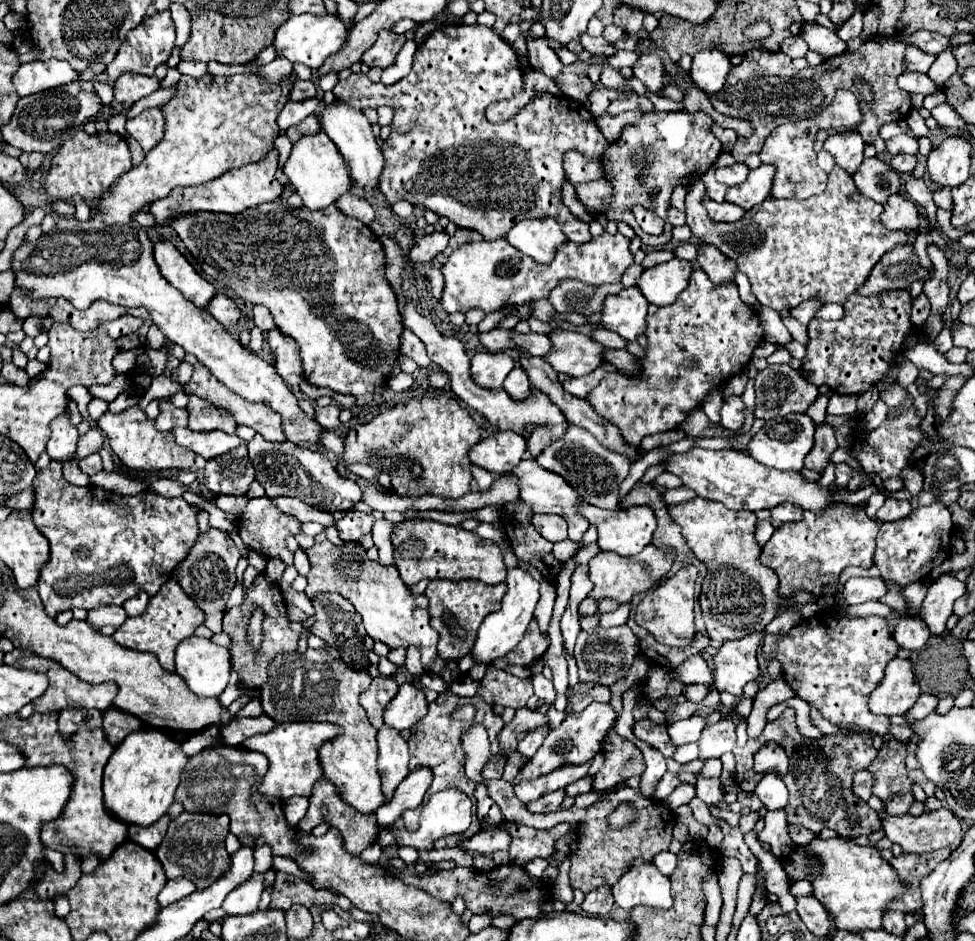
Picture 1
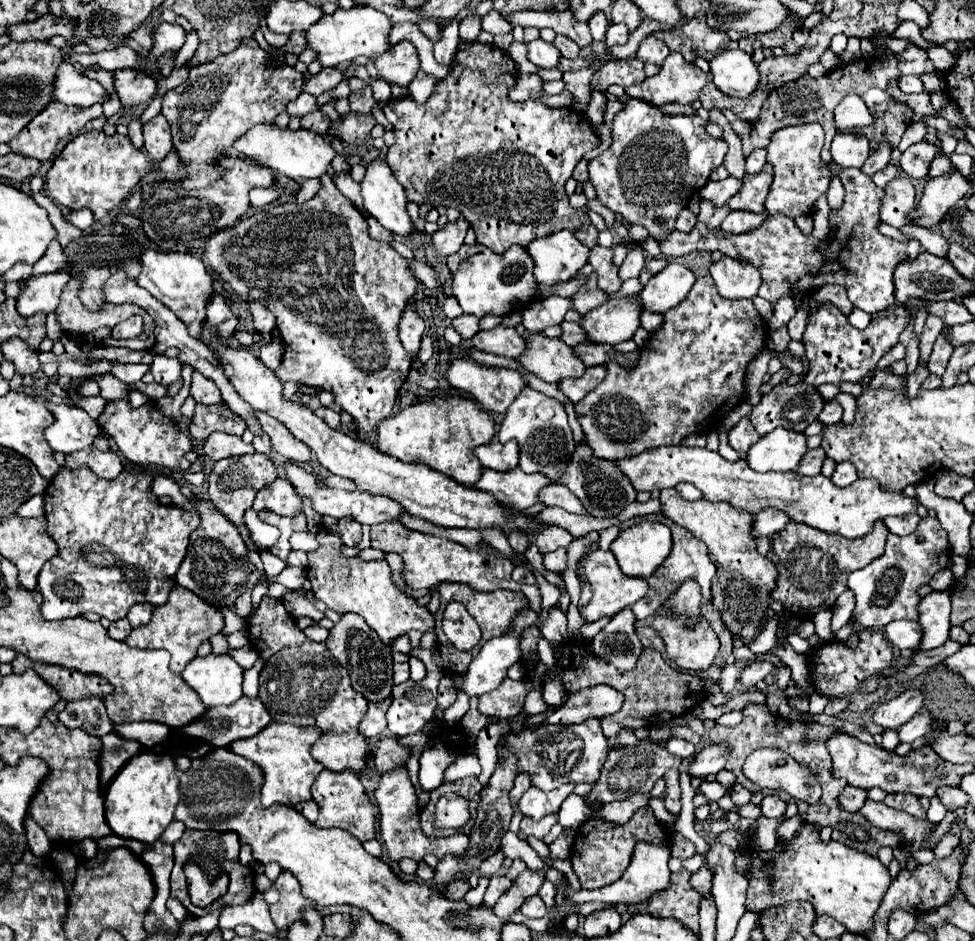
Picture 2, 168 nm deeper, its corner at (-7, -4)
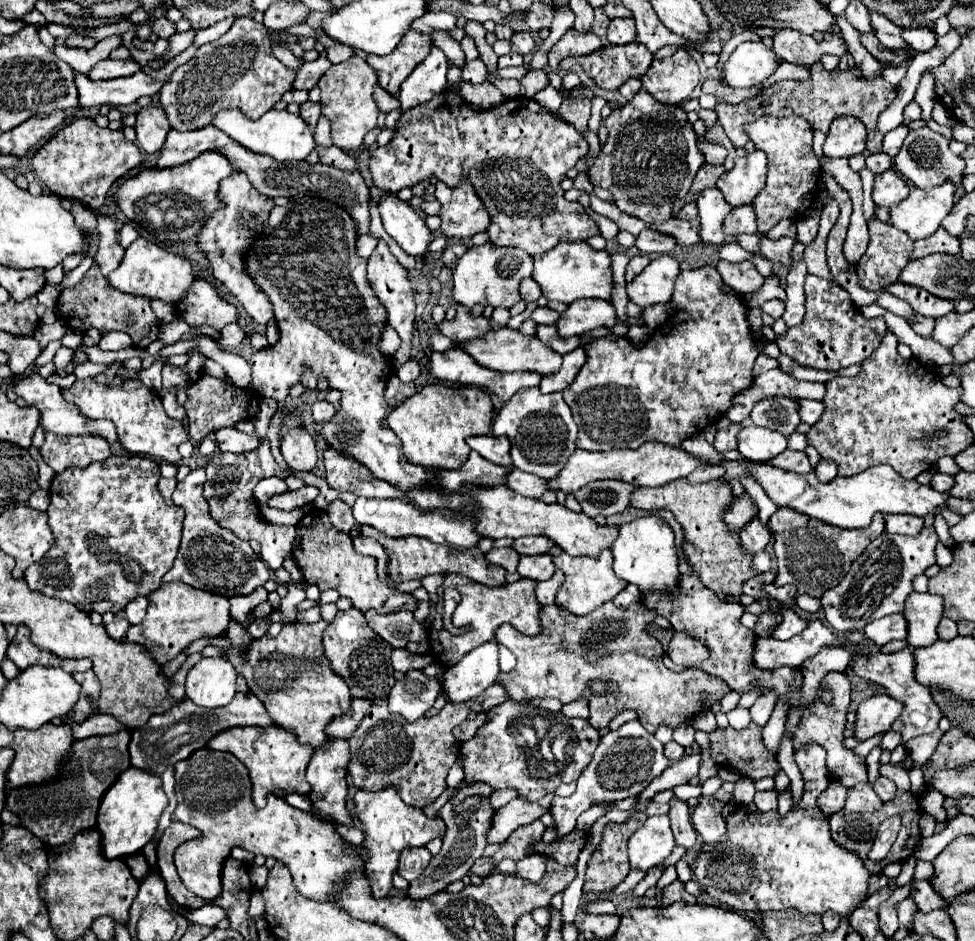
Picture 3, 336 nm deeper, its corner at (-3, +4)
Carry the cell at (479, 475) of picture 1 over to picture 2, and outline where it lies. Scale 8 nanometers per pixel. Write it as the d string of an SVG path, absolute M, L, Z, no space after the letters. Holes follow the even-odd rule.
M547 526L547 528L543 528L543 532L539 536L533 536L533 542L541 554L553 552L557 548L567 548L571 544L571 540L573 540L573 536L565 528L559 528L559 526Z

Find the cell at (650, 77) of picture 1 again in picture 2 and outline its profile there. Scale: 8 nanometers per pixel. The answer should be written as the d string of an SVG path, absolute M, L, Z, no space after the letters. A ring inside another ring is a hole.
M647 36L637 50L637 58L643 62L655 62L655 64L663 64L663 60L669 56L669 48L663 40L657 40L655 36Z

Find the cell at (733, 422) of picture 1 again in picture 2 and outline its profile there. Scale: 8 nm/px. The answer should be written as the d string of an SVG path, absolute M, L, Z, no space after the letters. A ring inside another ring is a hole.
M743 418L731 432L729 432L729 446L733 450L737 450L741 456L745 456L747 448L751 448L751 444L755 444L755 440L759 440L759 434L755 432L753 424L749 422L749 418Z

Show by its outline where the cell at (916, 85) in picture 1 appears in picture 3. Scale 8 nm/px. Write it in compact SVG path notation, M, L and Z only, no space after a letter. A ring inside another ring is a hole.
M899 66L899 68L887 68L887 70L883 70L883 78L887 80L887 82L891 82L893 86L897 86L903 78L905 78L905 72L907 72L907 68L905 66Z

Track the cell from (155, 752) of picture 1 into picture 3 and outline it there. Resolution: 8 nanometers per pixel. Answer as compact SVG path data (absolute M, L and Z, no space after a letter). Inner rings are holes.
M127 768L105 792L97 812L97 830L103 836L103 854L107 858L123 858L141 850L155 836L159 818L167 804L169 800L159 776L139 772L139 768Z

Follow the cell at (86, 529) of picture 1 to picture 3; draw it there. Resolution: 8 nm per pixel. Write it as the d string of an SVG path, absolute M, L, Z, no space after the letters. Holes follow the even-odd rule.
M111 456L107 462L95 462L89 468L67 468L67 472L55 474L51 488L49 488L49 496L51 496L51 504L47 508L47 516L49 516L49 526L55 532L55 544L49 548L49 552L43 556L43 560L31 564L25 572L25 582L29 584L31 590L41 592L49 598L59 598L59 600L67 600L71 604L75 604L79 610L85 612L121 612L133 598L137 596L147 596L151 592L155 592L161 586L163 576L167 574L167 570L171 570L171 564L175 562L177 550L179 550L179 542L181 542L181 528L183 528L183 510L179 506L175 506L171 500L161 498L159 490L157 490L157 480L161 477L159 464L151 458L143 456Z

